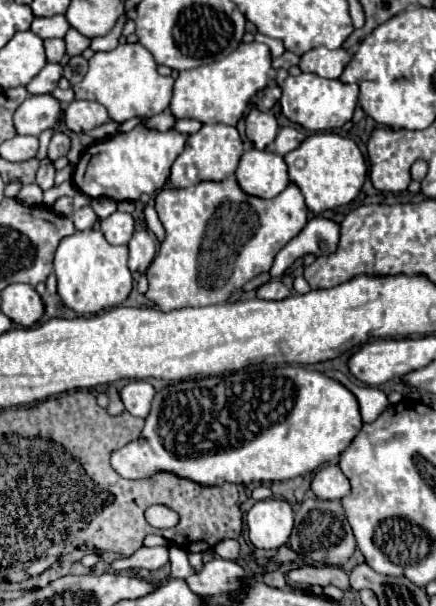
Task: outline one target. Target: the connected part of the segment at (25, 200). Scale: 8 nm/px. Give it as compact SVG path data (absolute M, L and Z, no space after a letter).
M35 183L25 185L25 187L21 187L21 191L17 195L17 201L21 201L23 205L31 205L31 207L41 205L43 203L43 191Z

